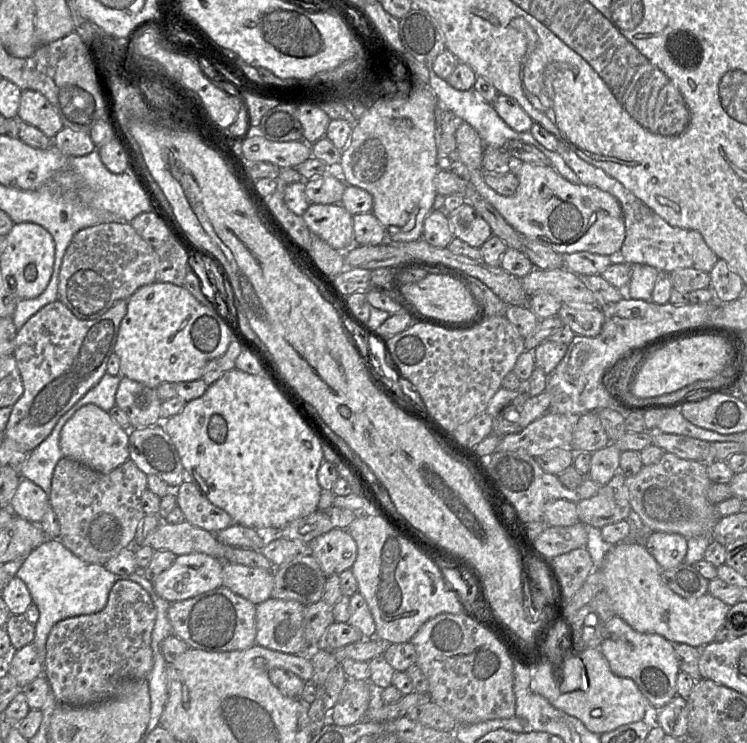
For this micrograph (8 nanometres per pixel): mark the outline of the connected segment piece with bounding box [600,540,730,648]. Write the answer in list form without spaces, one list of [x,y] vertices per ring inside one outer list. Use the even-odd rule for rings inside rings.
[[[625,540],[609,546],[601,564],[603,590],[610,598],[615,616],[622,618],[632,629],[643,634],[658,634],[673,644],[682,643],[702,648],[714,641],[718,631],[725,625],[730,609],[726,603],[710,594],[685,599],[669,589],[661,578],[661,568],[648,552],[643,542]]]

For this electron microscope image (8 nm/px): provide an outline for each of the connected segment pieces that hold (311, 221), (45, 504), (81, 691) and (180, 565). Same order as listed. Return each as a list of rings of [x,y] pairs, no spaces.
[[[341,203],[310,204],[302,217],[310,232],[333,249],[344,252],[354,245],[353,215]]]
[[[21,478],[9,508],[14,515],[38,525],[49,506],[49,496],[43,489],[31,480]]]
[[[117,581],[103,610],[66,618],[51,629],[46,642],[44,673],[58,703],[83,707],[112,697],[125,680],[146,679],[153,667],[151,637],[156,608],[138,583]]]
[[[204,553],[179,555],[173,565],[157,577],[154,590],[170,603],[198,596],[223,586],[223,565],[224,561]]]

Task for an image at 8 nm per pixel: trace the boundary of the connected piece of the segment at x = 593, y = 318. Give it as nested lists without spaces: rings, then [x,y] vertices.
[[[582,302],[562,303],[557,316],[575,335],[587,337],[598,335],[605,321],[600,306]]]

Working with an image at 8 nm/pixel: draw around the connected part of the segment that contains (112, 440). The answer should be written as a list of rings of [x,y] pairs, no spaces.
[[[86,404],[62,428],[60,449],[66,458],[74,459],[95,471],[109,473],[129,459],[129,432],[109,412],[95,404]]]

